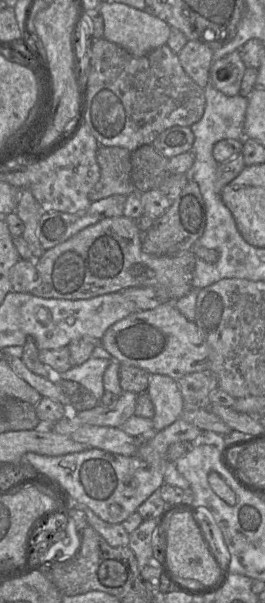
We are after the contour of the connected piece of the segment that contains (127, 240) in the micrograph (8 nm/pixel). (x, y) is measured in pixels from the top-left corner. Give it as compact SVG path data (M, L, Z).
M123 215L105 218L82 229L67 241L44 251L39 259L34 259L38 278L29 293L42 298L82 300L130 287L152 286L165 291L171 302L185 296L193 288L192 279L196 263L193 251L178 256L153 256L145 253L141 248L143 233L136 227L134 220Z

